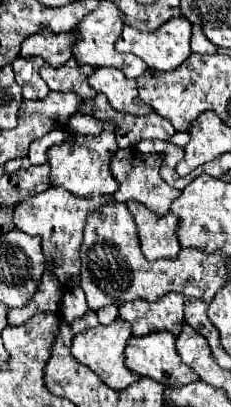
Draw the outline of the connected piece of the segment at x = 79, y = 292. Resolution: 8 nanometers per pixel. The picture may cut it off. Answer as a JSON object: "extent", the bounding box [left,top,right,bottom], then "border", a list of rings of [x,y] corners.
{"extent":[62,286,88,322],"border":[[[80,286],[70,288],[62,300],[62,314],[64,314],[66,322],[72,322],[72,320],[84,316],[86,312],[88,312],[88,304],[84,298],[84,290]]]}

